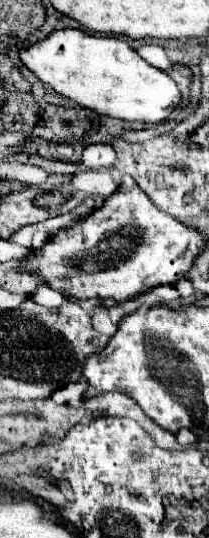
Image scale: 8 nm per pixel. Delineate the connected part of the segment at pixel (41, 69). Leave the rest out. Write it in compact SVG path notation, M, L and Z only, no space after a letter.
M62 29L50 33L44 41L22 49L20 59L56 93L114 119L160 123L182 99L180 89L170 75L146 63L126 41L116 37L96 37L78 29Z

